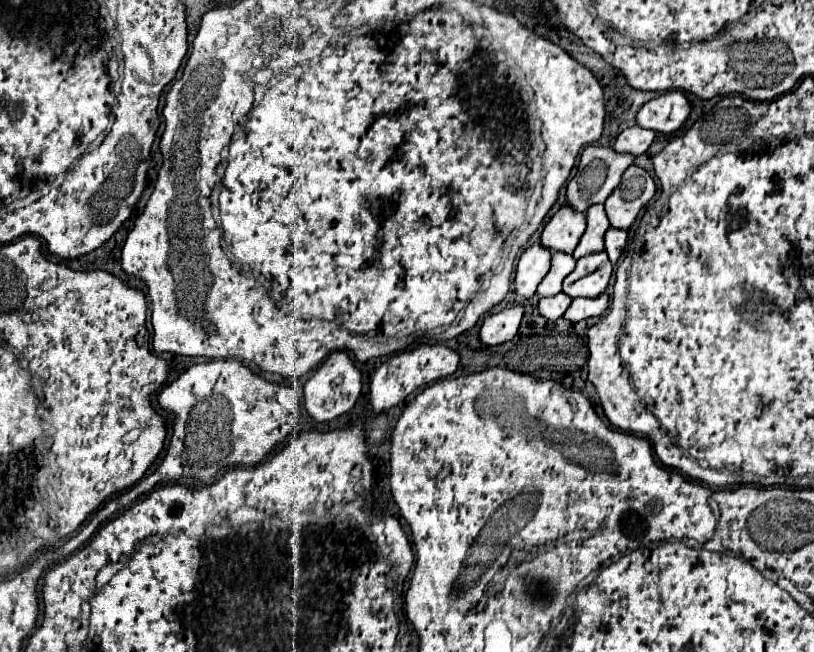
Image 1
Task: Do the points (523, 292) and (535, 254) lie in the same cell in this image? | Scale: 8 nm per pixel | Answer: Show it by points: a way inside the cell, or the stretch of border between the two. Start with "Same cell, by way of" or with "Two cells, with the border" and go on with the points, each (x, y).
Same cell, by way of (525, 290)

